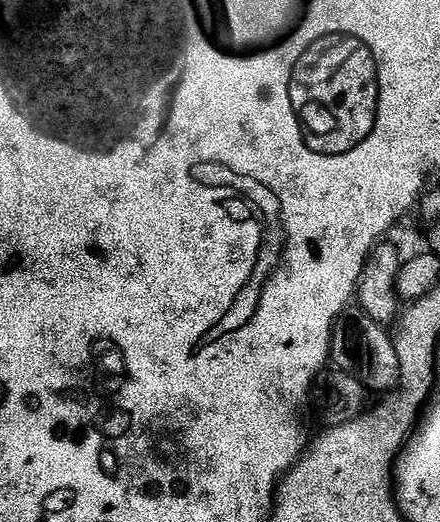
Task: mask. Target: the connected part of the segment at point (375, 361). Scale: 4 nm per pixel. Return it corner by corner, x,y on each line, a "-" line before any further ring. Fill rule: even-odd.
346,310
336,319
332,328
331,363
337,364
339,371
346,376
353,376
365,389
372,388
379,394
387,394
399,385
400,363
396,353
395,339
385,325
374,322
374,318
359,310

